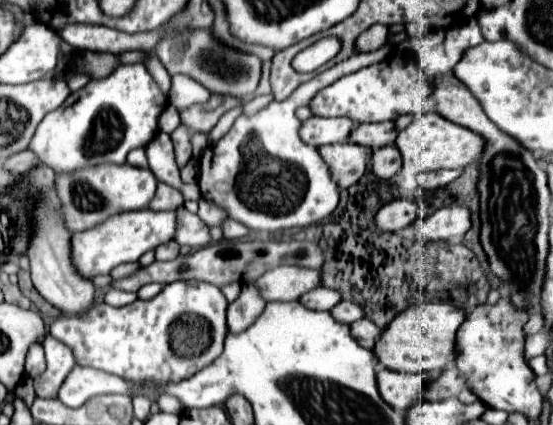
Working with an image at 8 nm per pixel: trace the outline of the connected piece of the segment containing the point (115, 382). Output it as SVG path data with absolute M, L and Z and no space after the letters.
M75 365L75 369L67 375L65 383L59 389L59 401L67 407L81 407L91 397L107 393L133 395L137 393L137 387L111 373L101 373L97 369Z

